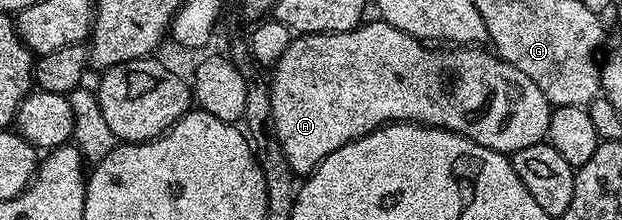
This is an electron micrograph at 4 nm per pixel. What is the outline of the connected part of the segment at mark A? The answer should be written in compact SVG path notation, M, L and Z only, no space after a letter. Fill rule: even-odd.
M374 18L371 24L363 22L357 28L347 32L317 32L307 36L295 35L277 64L273 65L274 77L270 76L268 80L271 98L270 124L273 136L279 140L280 146L283 147L284 157L288 160L288 166L295 174L309 174L317 168L320 162L324 162L324 158L328 158L328 154L340 150L340 146L358 140L372 130L383 128L385 124L399 122L413 122L424 124L428 128L443 128L449 132L459 132L461 136L468 137L469 140L480 146L491 148L503 154L513 154L524 150L524 146L543 143L548 134L548 122L552 111L550 100L544 98L544 90L540 90L540 86L536 86L536 82L532 82L532 78L528 78L528 74L520 74L520 70L516 70L516 66L512 66L493 51L487 50L485 52L486 50L482 46L427 47L423 41L417 40L415 36L404 34L404 30L396 30L381 18Z

